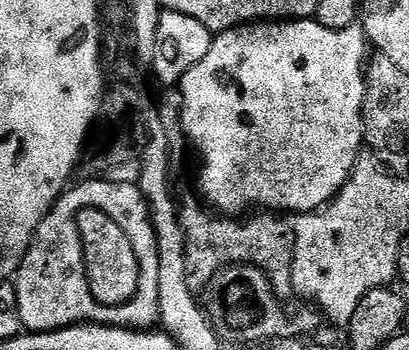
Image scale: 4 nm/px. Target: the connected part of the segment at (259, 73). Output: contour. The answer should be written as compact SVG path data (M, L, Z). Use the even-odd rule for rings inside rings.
M288 19L274 23L252 23L241 25L237 29L227 29L212 40L209 55L197 63L183 76L182 124L190 148L199 152L199 189L202 200L212 210L223 215L243 215L251 210L274 211L279 215L298 215L313 213L328 205L343 190L343 185L351 178L355 162L364 148L363 139L363 96L367 86L365 66L369 60L369 42L366 33L358 24L351 25L345 31L329 31L313 19Z

